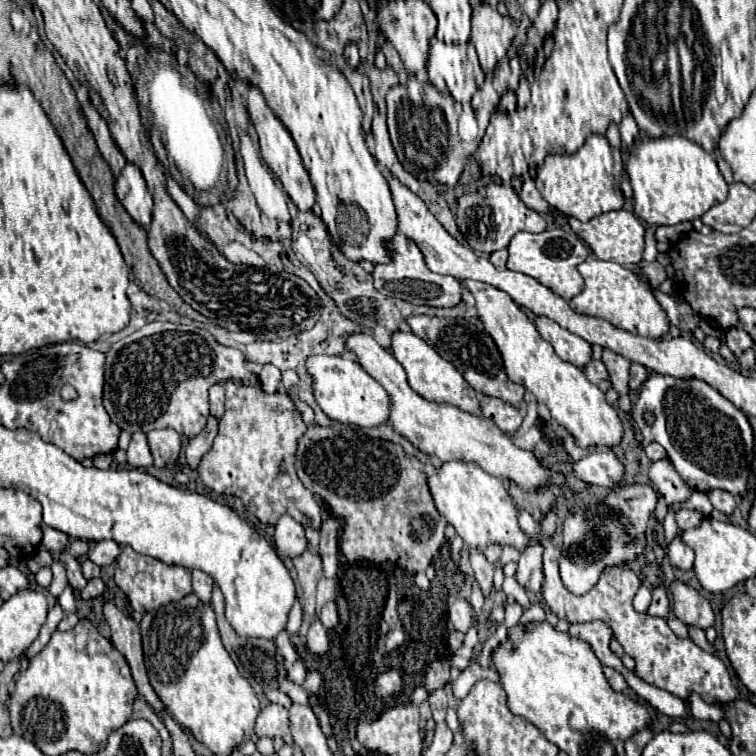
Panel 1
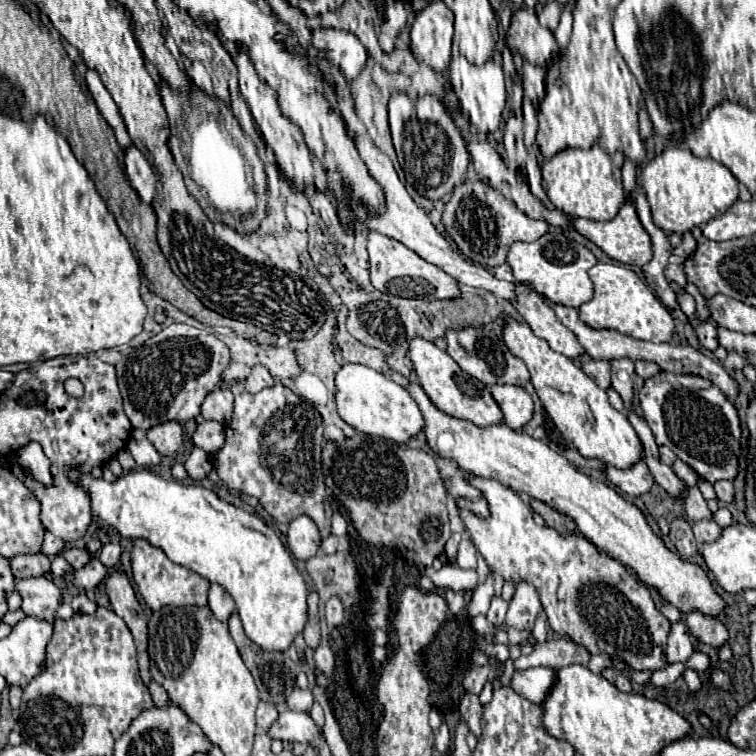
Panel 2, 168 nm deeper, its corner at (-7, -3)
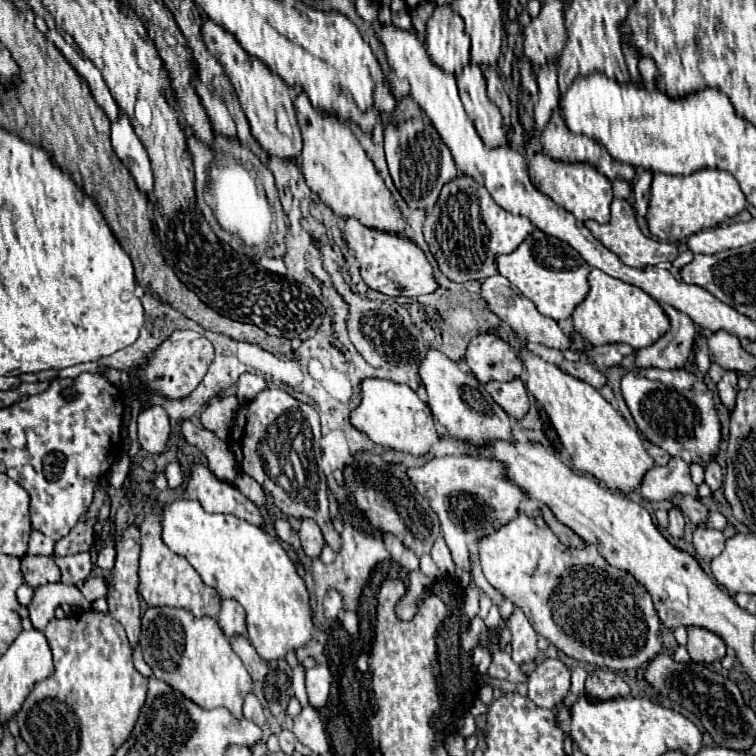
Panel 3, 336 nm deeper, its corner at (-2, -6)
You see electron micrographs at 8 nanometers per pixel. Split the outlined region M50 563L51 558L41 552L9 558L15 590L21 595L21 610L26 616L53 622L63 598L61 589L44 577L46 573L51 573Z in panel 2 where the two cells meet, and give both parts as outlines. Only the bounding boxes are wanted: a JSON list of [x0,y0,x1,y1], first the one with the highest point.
[[9,552,51,580],[15,577,63,622]]

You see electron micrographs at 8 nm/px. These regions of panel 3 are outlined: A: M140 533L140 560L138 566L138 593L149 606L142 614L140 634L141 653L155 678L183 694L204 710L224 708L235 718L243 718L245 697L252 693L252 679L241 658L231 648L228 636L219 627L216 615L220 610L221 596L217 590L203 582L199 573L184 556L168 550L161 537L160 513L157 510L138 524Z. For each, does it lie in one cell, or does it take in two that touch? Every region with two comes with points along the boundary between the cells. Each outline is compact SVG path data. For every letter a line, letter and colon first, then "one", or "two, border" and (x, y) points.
A: two, border (149, 607), (163, 605), (181, 607), (187, 609), (196, 617), (210, 615), (215, 619)

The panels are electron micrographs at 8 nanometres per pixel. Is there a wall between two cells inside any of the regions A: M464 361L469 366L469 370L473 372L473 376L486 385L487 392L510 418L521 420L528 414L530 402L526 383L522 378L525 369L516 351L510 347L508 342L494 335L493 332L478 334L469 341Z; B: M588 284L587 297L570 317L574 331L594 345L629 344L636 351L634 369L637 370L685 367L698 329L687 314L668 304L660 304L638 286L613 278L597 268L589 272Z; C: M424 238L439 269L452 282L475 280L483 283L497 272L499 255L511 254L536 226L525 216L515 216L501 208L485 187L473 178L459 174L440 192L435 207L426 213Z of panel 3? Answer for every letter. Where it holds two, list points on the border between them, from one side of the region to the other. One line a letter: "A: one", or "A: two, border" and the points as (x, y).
A: two, border (521, 378), (516, 377), (509, 381), (492, 380), (485, 384)
B: two, border (660, 304), (660, 307), (668, 317), (669, 328), (655, 341), (636, 351)
C: one

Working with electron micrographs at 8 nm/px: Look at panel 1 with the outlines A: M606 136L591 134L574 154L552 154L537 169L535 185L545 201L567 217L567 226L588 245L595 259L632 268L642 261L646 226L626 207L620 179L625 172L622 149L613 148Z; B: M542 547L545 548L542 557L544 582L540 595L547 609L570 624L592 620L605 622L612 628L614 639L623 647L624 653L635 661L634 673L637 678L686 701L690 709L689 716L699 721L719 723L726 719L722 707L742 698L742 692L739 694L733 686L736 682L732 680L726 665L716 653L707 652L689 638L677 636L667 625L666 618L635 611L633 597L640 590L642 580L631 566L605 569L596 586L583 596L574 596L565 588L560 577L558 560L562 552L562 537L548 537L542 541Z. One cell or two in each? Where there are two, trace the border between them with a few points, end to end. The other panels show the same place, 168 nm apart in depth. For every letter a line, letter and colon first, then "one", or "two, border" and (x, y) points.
A: two, border (626, 207), (605, 211), (587, 221), (581, 221), (572, 216), (567, 217)
B: two, border (687, 702), (688, 697), (693, 692), (697, 693), (708, 703), (716, 703), (722, 706)

